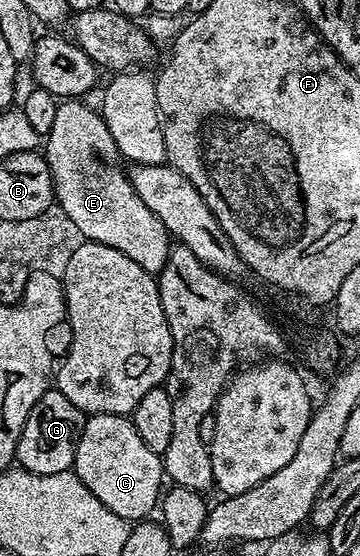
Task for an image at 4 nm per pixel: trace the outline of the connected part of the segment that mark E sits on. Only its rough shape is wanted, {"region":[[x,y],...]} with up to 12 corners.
{"region":[[62,101],[45,138],[54,199],[86,241],[154,276],[170,234],[105,120]]}

